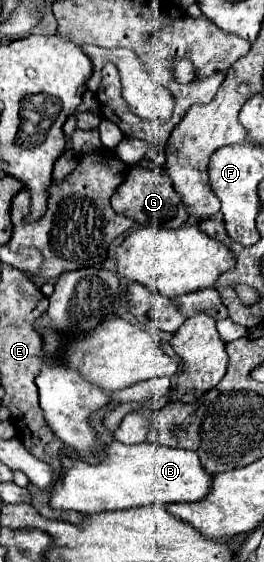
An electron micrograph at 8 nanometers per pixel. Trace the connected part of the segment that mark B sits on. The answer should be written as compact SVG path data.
M112 441L106 447L106 459L102 463L86 463L82 459L68 459L68 457L62 463L68 469L64 469L64 475L56 481L56 487L52 491L50 505L54 509L102 513L102 511L132 509L132 507L144 507L144 505L172 505L172 503L184 503L184 501L200 501L200 497L206 497L208 489L212 487L212 475L208 475L208 471L200 465L200 459L194 451L162 447L154 443L124 445L120 441Z

